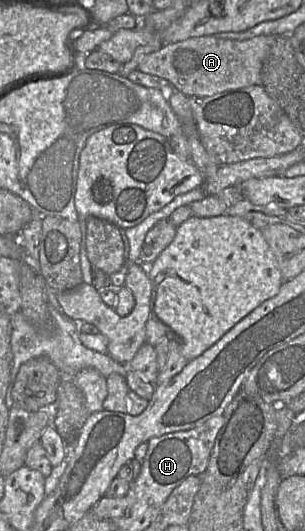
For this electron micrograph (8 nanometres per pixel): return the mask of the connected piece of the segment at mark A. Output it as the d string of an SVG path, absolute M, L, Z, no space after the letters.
M261 35L236 41L215 36L193 37L163 45L158 51L144 56L137 70L167 80L187 97L206 97L224 91L261 84L261 69L276 36Z

